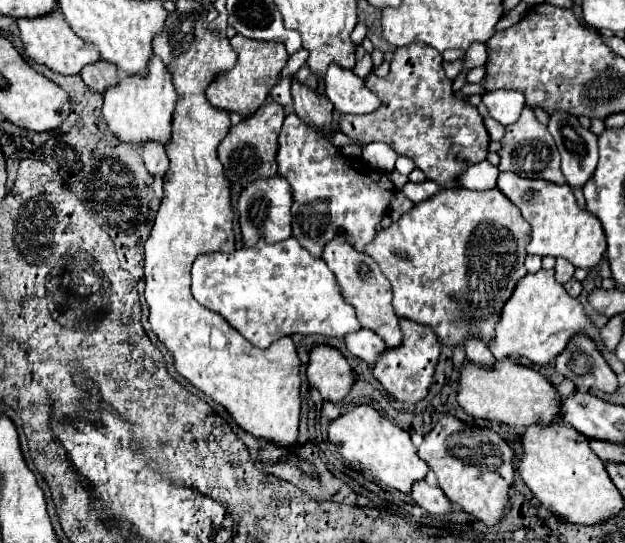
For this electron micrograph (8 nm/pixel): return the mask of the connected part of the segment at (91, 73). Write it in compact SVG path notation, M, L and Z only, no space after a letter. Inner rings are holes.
M101 60L101 62L97 62L97 64L85 66L83 72L81 72L81 78L83 78L83 82L85 82L93 92L103 94L107 88L111 88L111 86L117 84L119 70L117 70L115 66L111 66L109 62Z

